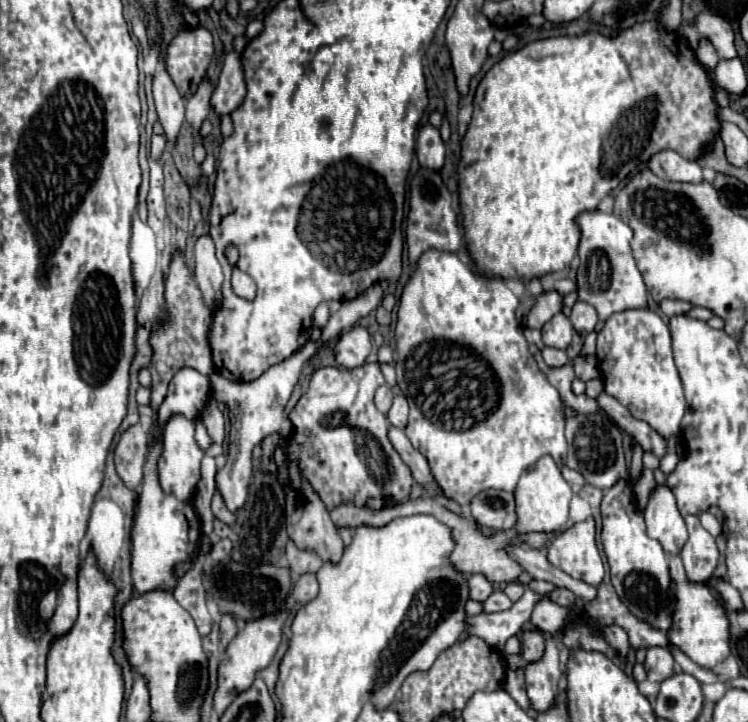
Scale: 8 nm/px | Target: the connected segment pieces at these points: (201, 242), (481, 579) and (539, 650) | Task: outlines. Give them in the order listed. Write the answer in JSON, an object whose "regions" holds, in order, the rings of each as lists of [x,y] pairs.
{"regions":[[[[202,235],[196,241],[194,247],[194,255],[196,255],[196,267],[194,267],[194,277],[198,281],[198,287],[204,295],[206,305],[212,309],[216,309],[218,301],[220,301],[220,285],[222,285],[222,267],[216,259],[216,247],[212,243],[210,235]]],[[[470,575],[468,589],[470,589],[470,599],[484,601],[492,593],[492,583],[484,575]]],[[[536,629],[524,631],[522,657],[526,659],[526,663],[534,663],[536,659],[540,659],[540,655],[544,655],[544,635]]]]}

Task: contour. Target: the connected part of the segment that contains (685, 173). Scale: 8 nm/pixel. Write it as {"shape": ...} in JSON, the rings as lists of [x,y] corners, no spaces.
{"shape":[[[660,151],[660,155],[652,155],[652,159],[648,159],[648,167],[660,179],[682,181],[682,183],[702,181],[702,167],[696,161],[688,161],[674,151]]]}

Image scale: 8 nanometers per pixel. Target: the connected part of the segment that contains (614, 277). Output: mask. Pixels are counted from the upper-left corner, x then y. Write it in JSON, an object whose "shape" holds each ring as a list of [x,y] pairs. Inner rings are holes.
{"shape":[[[596,209],[580,213],[576,217],[576,225],[580,227],[580,243],[578,243],[580,267],[576,273],[578,299],[592,303],[592,307],[596,307],[600,315],[600,321],[606,321],[612,313],[618,311],[648,307],[648,293],[630,249],[632,229],[628,227],[628,223],[612,213],[602,213]],[[586,275],[588,275],[588,289],[586,289]]]}

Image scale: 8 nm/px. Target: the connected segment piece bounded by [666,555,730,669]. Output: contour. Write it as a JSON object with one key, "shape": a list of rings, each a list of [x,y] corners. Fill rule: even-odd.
{"shape":[[[668,555],[670,577],[676,583],[676,611],[672,613],[672,631],[666,631],[668,643],[676,645],[696,665],[714,669],[730,655],[730,623],[724,605],[710,593],[706,583],[690,583],[678,555]]]}

